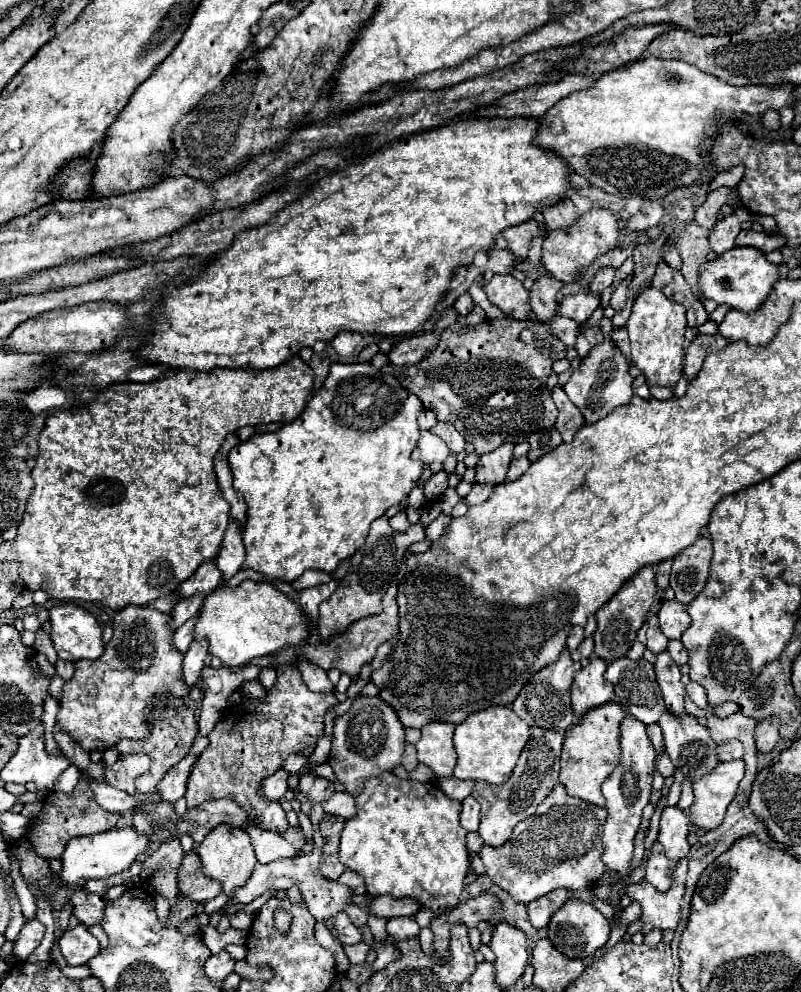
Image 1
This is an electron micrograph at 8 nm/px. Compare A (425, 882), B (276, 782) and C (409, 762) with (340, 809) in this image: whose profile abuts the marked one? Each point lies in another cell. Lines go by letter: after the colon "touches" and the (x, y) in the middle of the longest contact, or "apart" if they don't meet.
A: touches (356, 810)
B: apart
C: apart

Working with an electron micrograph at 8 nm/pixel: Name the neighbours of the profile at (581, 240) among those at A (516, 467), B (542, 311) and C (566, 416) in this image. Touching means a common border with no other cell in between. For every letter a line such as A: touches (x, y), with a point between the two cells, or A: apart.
A: apart
B: touches (556, 279)
C: apart

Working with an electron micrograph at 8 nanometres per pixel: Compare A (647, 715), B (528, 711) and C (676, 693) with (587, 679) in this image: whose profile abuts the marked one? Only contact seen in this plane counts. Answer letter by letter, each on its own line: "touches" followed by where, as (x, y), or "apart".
A: touches (609, 682)
B: touches (570, 697)
C: apart

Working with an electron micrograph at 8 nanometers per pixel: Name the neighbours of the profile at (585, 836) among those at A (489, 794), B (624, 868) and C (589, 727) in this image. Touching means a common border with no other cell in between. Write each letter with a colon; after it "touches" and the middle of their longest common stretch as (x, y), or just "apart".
A: touches (520, 821)
B: touches (602, 848)
C: touches (579, 797)

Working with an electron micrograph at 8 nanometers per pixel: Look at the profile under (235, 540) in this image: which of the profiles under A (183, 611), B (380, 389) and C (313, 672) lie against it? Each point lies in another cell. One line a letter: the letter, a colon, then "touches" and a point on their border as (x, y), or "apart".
A: apart
B: touches (244, 548)
C: apart

